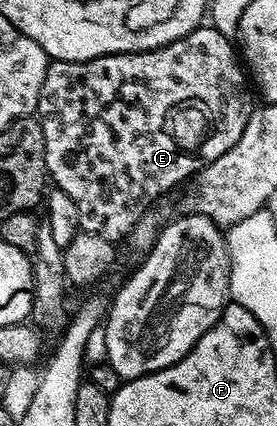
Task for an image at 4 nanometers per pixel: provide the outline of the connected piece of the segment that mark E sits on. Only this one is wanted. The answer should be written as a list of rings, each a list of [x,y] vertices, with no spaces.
[[[200,25],[196,27],[195,30],[190,31],[185,37],[181,37],[171,44],[166,44],[164,47],[153,48],[152,51],[121,52],[119,55],[102,55],[96,59],[81,61],[80,63],[70,63],[69,61],[48,62],[47,72],[45,73],[45,85],[41,89],[41,97],[39,98],[39,105],[37,108],[37,118],[45,133],[45,165],[47,166],[50,182],[54,184],[58,190],[69,193],[69,197],[73,197],[73,205],[77,205],[77,209],[79,210],[79,225],[84,232],[89,234],[99,234],[101,237],[112,241],[126,240],[127,236],[130,235],[131,231],[137,225],[137,221],[150,209],[150,207],[154,207],[156,203],[164,198],[163,194],[165,194],[166,191],[173,190],[178,183],[185,182],[187,178],[190,180],[192,176],[200,172],[204,167],[210,165],[211,162],[217,160],[223,153],[236,145],[238,138],[241,137],[245,130],[246,122],[249,121],[249,117],[253,110],[253,102],[251,103],[251,95],[247,92],[247,87],[249,88],[249,79],[245,74],[244,64],[237,54],[236,44],[232,42],[232,40],[224,37],[217,28],[210,25]]]

